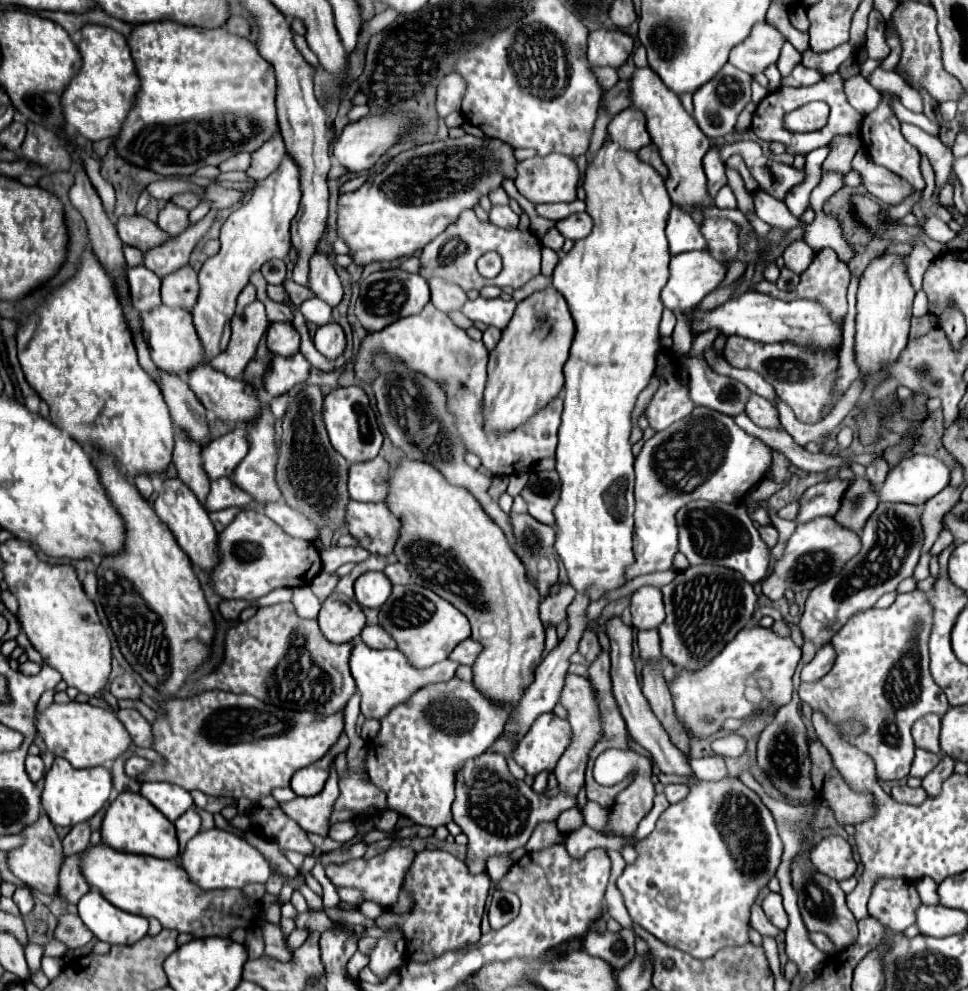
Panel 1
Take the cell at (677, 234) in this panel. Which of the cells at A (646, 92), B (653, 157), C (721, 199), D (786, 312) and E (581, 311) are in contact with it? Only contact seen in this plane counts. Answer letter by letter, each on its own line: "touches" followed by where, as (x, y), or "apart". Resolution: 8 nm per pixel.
A: touches (686, 213)
B: apart
C: apart
D: apart
E: touches (665, 231)

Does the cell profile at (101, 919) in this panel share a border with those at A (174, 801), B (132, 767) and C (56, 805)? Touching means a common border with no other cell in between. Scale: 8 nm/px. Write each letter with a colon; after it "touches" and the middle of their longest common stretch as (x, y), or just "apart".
A: apart
B: apart
C: apart

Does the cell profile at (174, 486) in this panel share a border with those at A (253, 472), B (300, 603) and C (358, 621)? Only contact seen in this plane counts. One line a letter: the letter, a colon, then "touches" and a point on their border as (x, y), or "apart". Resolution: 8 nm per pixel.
A: apart
B: apart
C: apart

